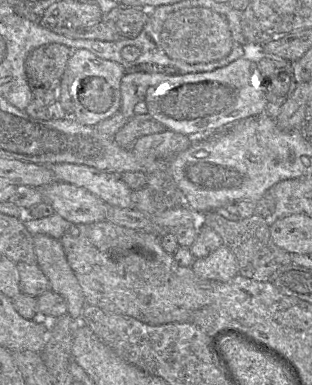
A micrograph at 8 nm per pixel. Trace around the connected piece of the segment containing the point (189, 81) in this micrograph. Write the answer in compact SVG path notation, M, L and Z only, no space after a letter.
M253 52L212 71L180 75L128 71L121 79L119 110L128 119L155 120L191 140L202 140L227 124L265 113L270 106L265 84Z

